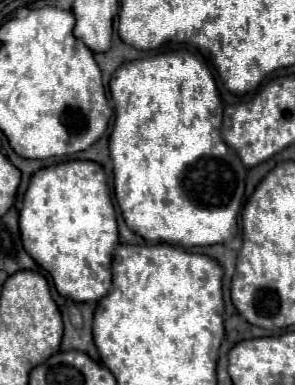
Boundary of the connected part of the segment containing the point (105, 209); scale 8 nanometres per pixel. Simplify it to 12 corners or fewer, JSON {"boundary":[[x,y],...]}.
{"boundary":[[99,163],[39,169],[19,225],[63,297],[109,291],[118,226]]}

